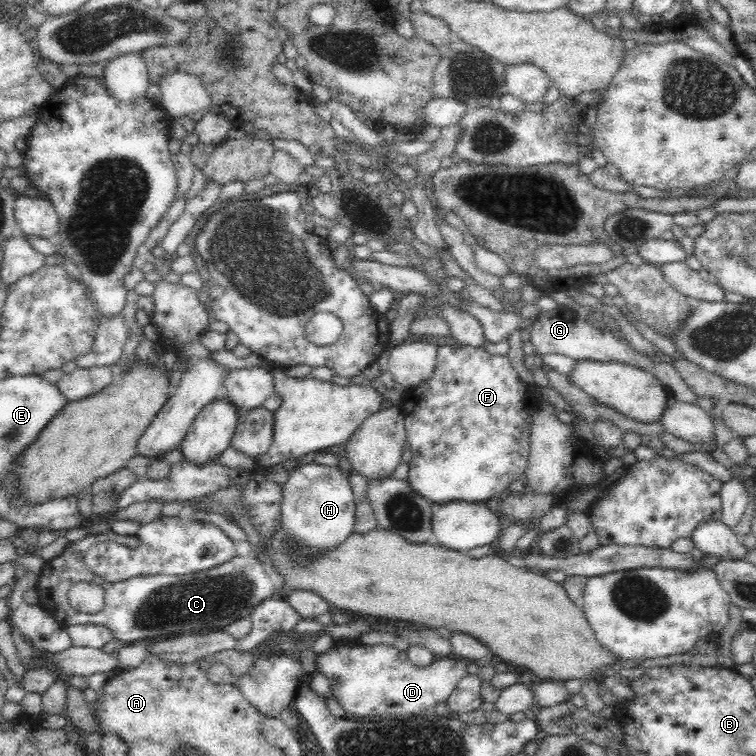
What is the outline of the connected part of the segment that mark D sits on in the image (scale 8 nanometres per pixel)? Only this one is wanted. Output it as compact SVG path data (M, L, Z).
M333 639L332 646L326 652L317 653L316 666L330 679L331 696L343 708L343 716L356 720L390 716L408 718L416 714L432 713L436 704L446 702L452 696L456 684L467 674L465 664L456 658L434 658L428 666L420 667L409 661L406 651L390 645L366 645L352 639Z

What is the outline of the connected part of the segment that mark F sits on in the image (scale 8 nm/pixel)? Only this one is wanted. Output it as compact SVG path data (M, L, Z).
M468 344L437 346L437 359L430 378L408 388L400 404L402 414L405 416L406 446L409 447L411 452L407 482L417 494L426 498L431 504L446 504L446 502L458 502L460 500L482 503L508 493L507 489L510 484L524 479L530 452L530 428L532 428L534 412L539 408L539 403L539 399L533 393L533 386L522 380L520 373L510 363L506 355L490 354L483 346Z

